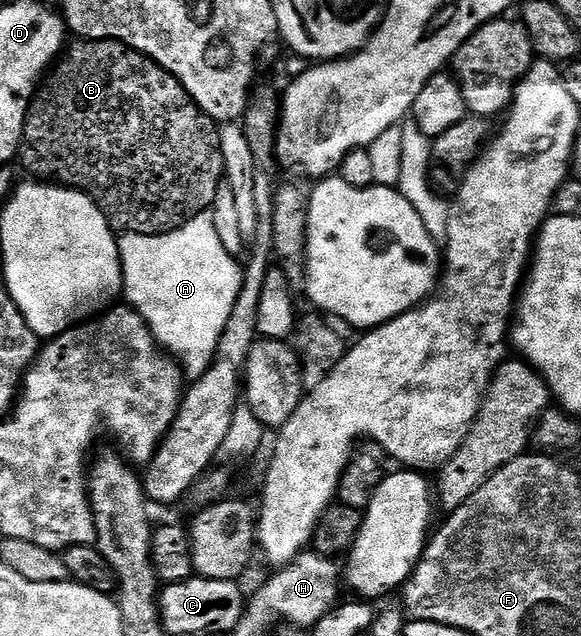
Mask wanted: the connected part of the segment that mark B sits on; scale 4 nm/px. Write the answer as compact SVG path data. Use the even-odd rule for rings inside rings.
M76 39L73 42L73 45L71 42L63 50L62 56L55 62L51 72L43 78L42 84L37 88L36 96L32 98L32 106L28 108L28 118L24 124L24 143L20 146L18 154L19 164L24 164L25 171L32 173L28 175L41 182L55 183L87 193L106 215L109 225L117 234L141 233L157 237L160 233L173 233L176 229L191 225L198 215L211 210L214 199L218 195L218 187L224 181L224 160L217 122L197 107L182 82L174 74L166 72L158 62L146 54L123 45L120 41Z

